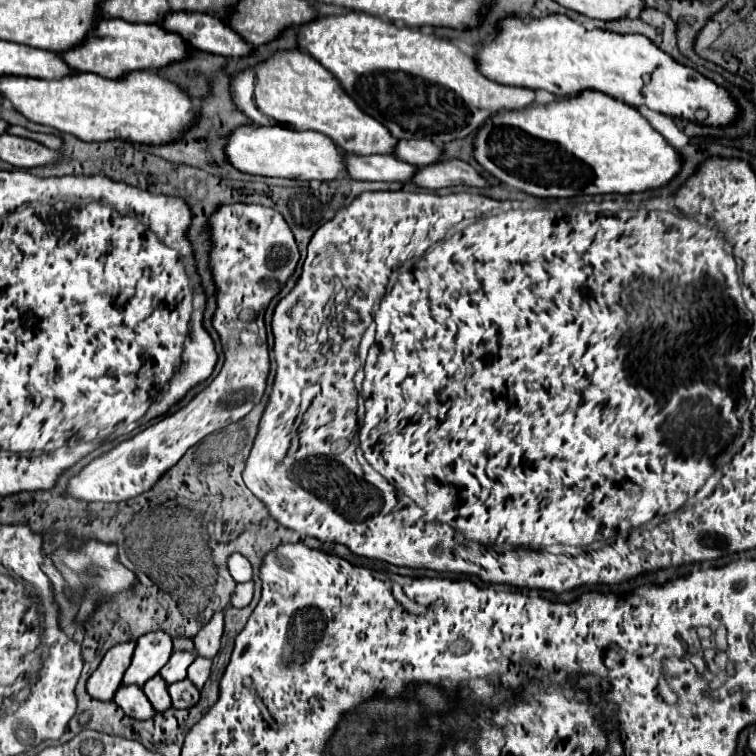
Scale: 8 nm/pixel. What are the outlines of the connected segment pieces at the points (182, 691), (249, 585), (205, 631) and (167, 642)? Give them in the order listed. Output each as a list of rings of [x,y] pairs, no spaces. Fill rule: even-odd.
[[[188,678],[182,682],[170,684],[168,692],[170,692],[174,708],[190,708],[200,700],[200,690]]]
[[[246,582],[246,584],[238,584],[232,598],[230,598],[230,604],[234,608],[244,608],[250,604],[252,600],[252,592],[254,592],[254,582]]]
[[[216,612],[208,624],[200,628],[200,632],[194,636],[196,652],[202,658],[214,658],[220,650],[220,638],[222,638],[222,628],[224,628],[224,618],[222,612]]]
[[[166,632],[144,634],[136,642],[132,664],[124,674],[124,684],[144,686],[160,668],[168,662],[172,654],[172,638]]]

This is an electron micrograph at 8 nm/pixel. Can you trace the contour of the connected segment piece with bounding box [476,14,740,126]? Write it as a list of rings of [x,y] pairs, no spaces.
[[[562,14],[546,16],[544,20],[532,18],[528,24],[516,16],[502,20],[498,38],[490,44],[482,44],[476,58],[478,68],[490,80],[548,90],[560,98],[596,90],[630,106],[646,106],[660,114],[684,118],[702,126],[730,126],[740,116],[740,108],[726,88],[682,66],[646,36],[586,30],[582,24]]]

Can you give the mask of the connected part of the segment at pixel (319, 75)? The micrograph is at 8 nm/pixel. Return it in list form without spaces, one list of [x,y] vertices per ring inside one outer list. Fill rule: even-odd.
[[[278,52],[268,62],[244,70],[232,80],[234,102],[258,126],[286,126],[292,130],[314,130],[330,136],[344,152],[358,156],[394,154],[398,140],[372,116],[366,116],[358,104],[342,92],[344,88],[318,60],[306,52]]]

